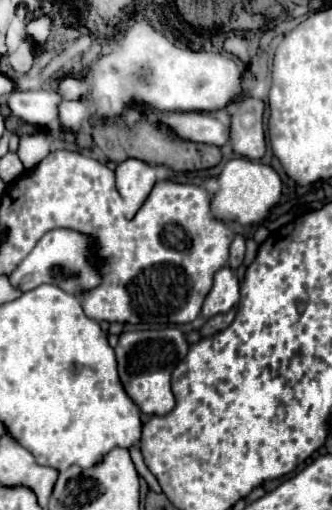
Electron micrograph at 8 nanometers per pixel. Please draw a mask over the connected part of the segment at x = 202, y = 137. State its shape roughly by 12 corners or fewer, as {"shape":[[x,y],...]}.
{"shape":[[207,113],[159,119],[185,141],[227,145],[227,125]]}

